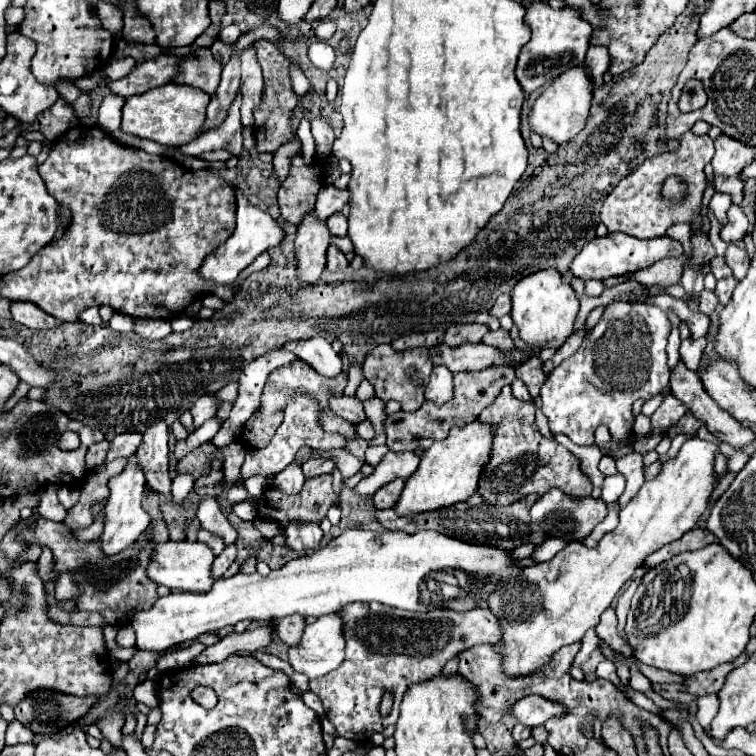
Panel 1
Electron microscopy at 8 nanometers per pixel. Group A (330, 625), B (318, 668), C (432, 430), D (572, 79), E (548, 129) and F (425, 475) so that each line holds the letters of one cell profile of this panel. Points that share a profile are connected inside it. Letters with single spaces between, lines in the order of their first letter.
A B
C
D E
F

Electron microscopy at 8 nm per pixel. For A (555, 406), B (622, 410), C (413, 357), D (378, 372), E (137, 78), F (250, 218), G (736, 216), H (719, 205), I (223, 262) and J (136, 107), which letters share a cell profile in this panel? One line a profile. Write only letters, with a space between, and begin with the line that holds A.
A B
C D
E
F I
G
H
J

